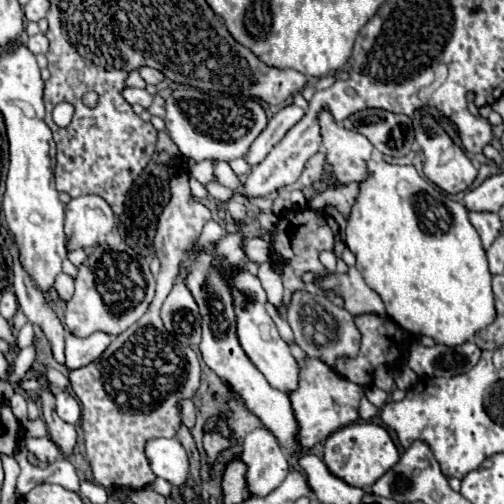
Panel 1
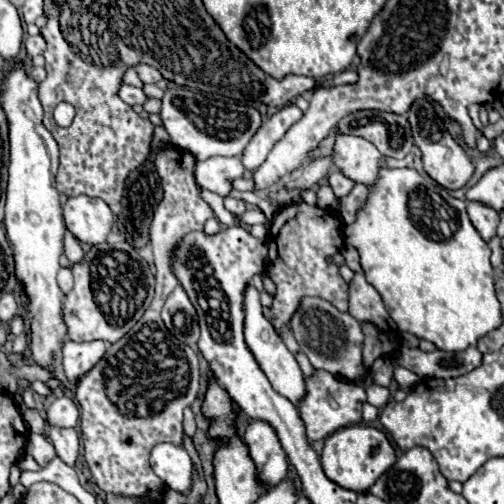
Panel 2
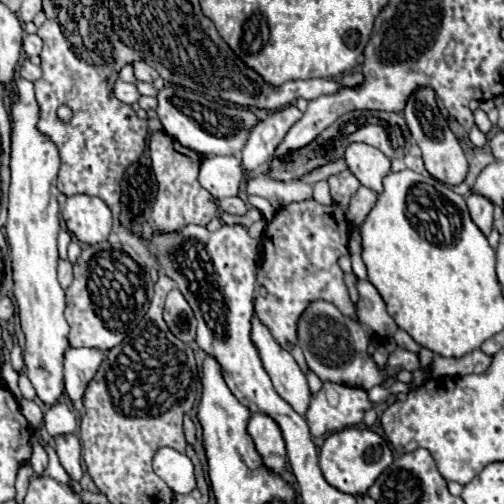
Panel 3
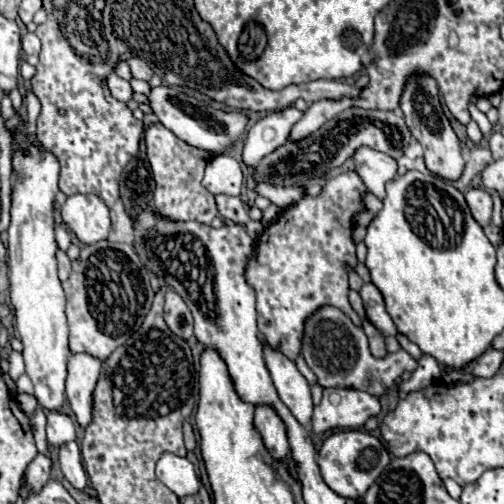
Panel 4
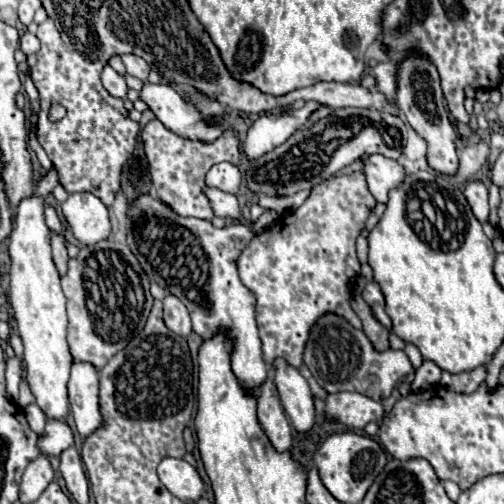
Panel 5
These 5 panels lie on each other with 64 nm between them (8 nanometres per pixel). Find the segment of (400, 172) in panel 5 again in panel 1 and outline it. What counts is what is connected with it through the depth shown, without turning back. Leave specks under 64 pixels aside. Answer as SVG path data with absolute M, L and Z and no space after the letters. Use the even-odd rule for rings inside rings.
M328 112L320 114L320 126L326 148L326 162L334 168L336 178L344 184L366 180L370 176L366 166L374 152L370 140L358 132L342 128L332 120L332 116L328 116Z

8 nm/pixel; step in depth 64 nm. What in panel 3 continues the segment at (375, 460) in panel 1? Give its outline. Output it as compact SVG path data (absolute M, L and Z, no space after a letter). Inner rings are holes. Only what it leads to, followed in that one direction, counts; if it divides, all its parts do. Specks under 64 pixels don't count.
M344 428L326 438L320 450L320 468L328 484L352 496L364 496L380 472L392 464L392 452L382 436L368 428Z

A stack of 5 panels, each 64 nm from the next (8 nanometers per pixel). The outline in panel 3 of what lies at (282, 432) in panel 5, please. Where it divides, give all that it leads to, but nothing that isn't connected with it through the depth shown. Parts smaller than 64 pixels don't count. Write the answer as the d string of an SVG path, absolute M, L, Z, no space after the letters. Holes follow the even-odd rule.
M256 412L248 422L248 432L254 438L256 450L262 454L264 464L276 474L282 474L286 466L286 444L276 420L264 412Z

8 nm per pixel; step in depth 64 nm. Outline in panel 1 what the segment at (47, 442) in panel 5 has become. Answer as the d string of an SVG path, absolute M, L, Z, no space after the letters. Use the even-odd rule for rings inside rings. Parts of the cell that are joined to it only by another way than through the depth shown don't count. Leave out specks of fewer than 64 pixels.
M68 392L56 394L56 414L68 424L78 424L78 420L80 420L80 404L78 404L78 400Z

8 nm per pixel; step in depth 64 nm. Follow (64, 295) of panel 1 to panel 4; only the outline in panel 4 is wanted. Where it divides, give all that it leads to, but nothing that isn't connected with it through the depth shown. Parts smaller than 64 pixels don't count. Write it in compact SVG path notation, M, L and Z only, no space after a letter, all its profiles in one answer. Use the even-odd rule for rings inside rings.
M62 250L56 252L56 258L58 258L58 274L60 274L60 280L64 282L70 276L70 258Z

